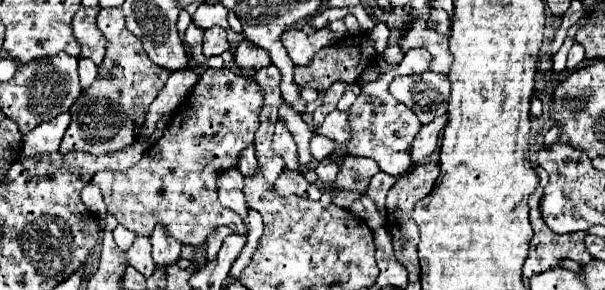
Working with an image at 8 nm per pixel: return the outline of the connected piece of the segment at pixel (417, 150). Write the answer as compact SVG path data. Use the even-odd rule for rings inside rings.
M441 115L441 117L435 117L433 123L421 127L421 131L417 133L417 139L413 139L411 149L409 149L413 165L423 163L435 151L435 147L437 147L437 133L445 127L445 123L447 123L447 115Z

